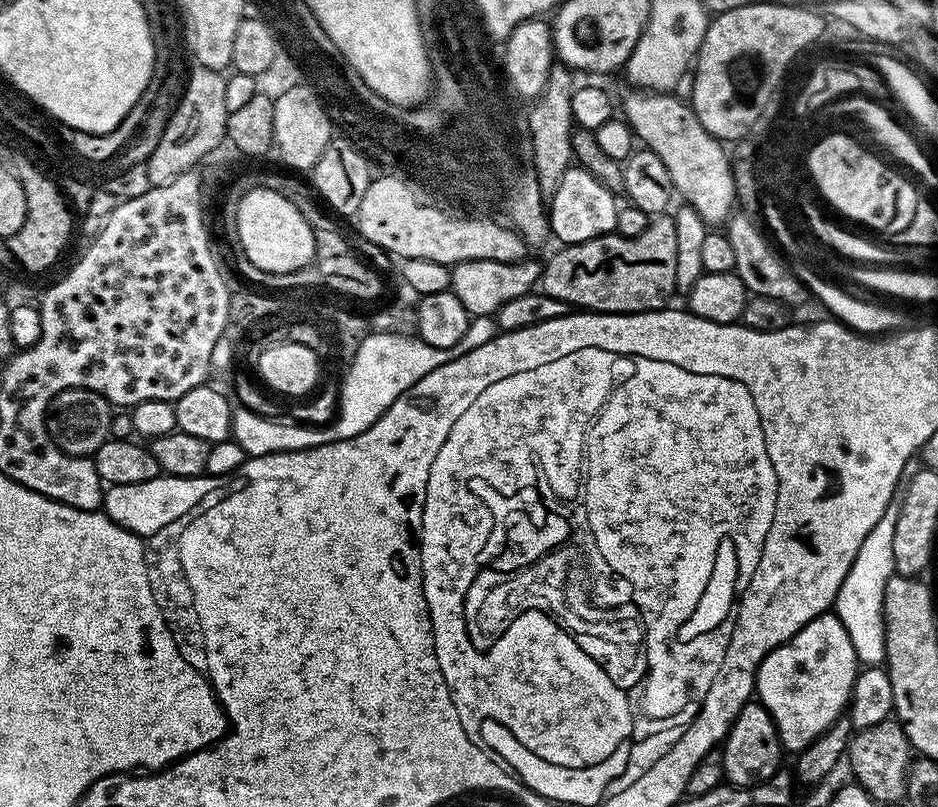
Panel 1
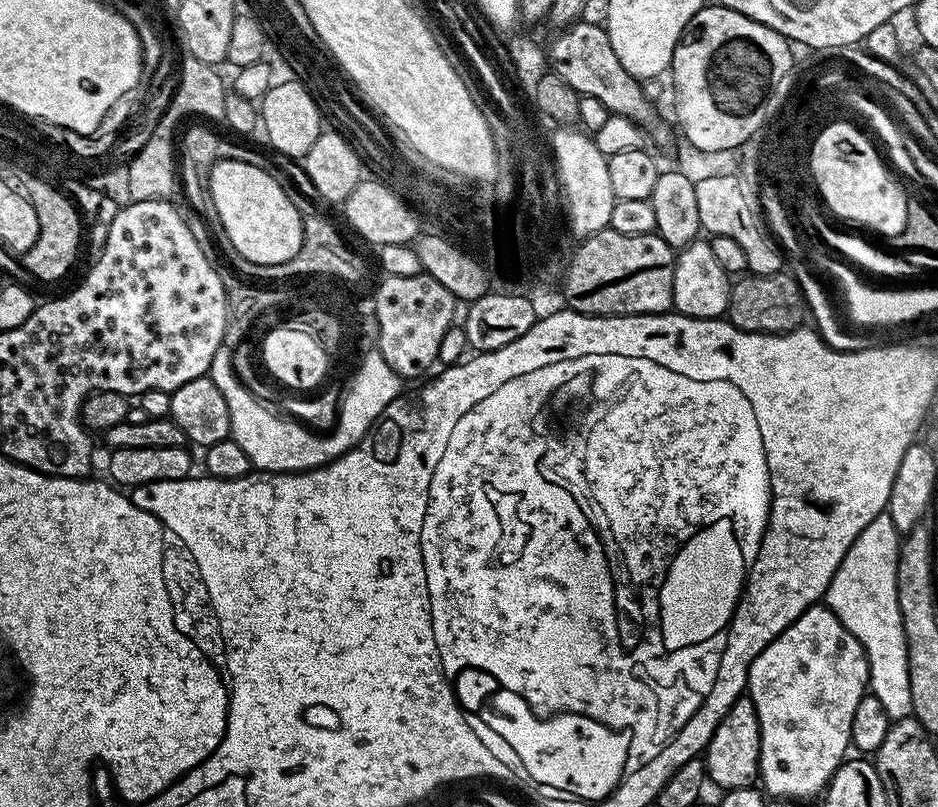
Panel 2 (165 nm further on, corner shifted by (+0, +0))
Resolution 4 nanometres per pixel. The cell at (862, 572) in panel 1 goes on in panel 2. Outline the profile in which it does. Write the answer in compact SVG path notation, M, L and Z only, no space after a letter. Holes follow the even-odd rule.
M881 514L854 538L846 558L838 566L826 593L826 607L858 638L868 656L868 688L882 702L893 722L912 715L910 666L904 619L898 602L896 567L900 557L901 533L887 514Z

